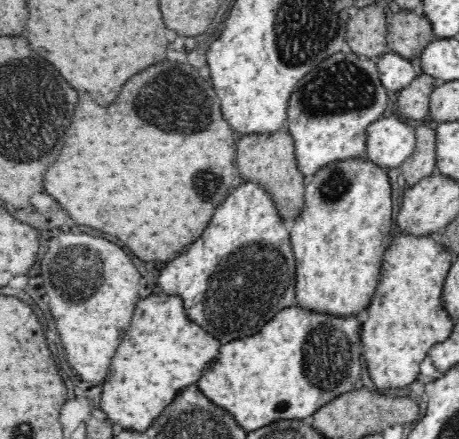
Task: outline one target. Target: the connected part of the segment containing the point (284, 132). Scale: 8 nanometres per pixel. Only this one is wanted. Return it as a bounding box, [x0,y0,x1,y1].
[236,123,306,222]

